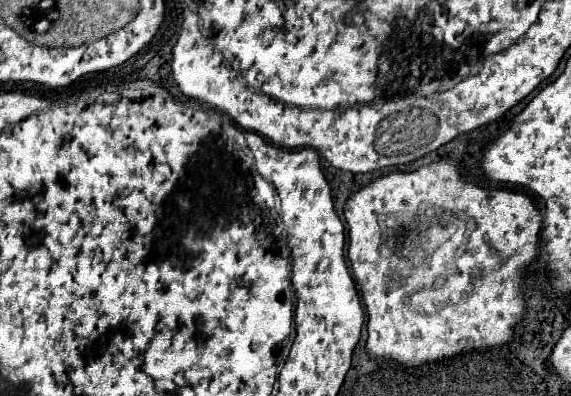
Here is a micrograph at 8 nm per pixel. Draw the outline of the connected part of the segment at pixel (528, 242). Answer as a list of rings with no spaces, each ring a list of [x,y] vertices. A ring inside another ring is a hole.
[[[445,159],[437,165],[425,165],[411,173],[389,173],[379,177],[377,181],[369,183],[367,187],[359,189],[355,195],[349,197],[345,203],[345,219],[349,225],[349,263],[353,271],[355,283],[361,287],[361,297],[367,312],[368,339],[366,352],[371,357],[379,359],[395,359],[405,365],[423,365],[427,361],[437,361],[443,357],[451,357],[463,353],[467,349],[481,349],[481,347],[499,347],[513,337],[515,325],[525,315],[525,301],[523,301],[523,267],[535,261],[537,245],[539,245],[539,231],[541,231],[541,215],[537,211],[529,195],[507,189],[483,189],[473,183],[459,183],[459,173],[451,161]]]

